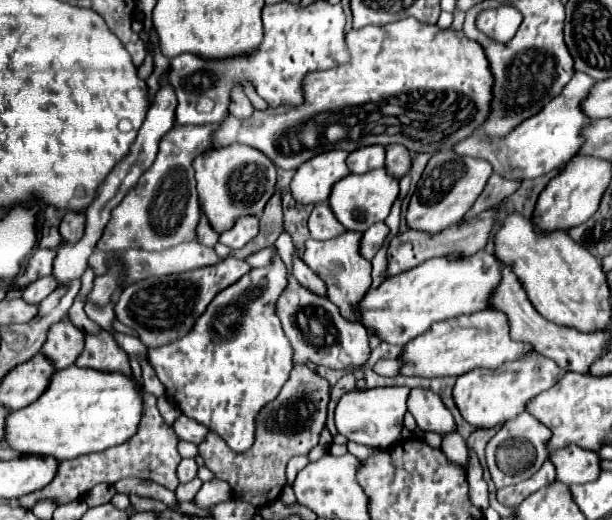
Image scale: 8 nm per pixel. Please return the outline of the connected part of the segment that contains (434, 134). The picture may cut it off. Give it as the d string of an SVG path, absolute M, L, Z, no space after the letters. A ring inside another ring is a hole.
M415 17L409 19L401 19L397 23L389 23L389 25L367 25L365 29L351 29L349 35L345 35L345 43L347 49L351 49L351 61L345 65L339 65L335 69L327 69L327 71L313 71L303 79L303 97L305 101L301 105L281 105L281 107L267 107L265 111L255 111L253 117L241 121L233 115L227 115L221 123L217 133L213 133L213 149L231 145L231 143L245 143L249 147L259 149L261 153L265 153L277 167L281 169L297 169L303 161L309 161L311 157L331 151L331 149L343 149L347 153L359 149L359 147L367 147L367 145L387 145L387 143L401 143L405 145L411 153L437 153L437 151L447 151L451 149L457 141L469 137L477 127L483 125L485 117L489 115L489 103L491 103L491 87L493 87L493 75L489 71L489 61L483 53L483 47L477 41L471 41L465 37L463 31L455 31L455 29L439 29L437 25L425 25L421 21L417 21Z

